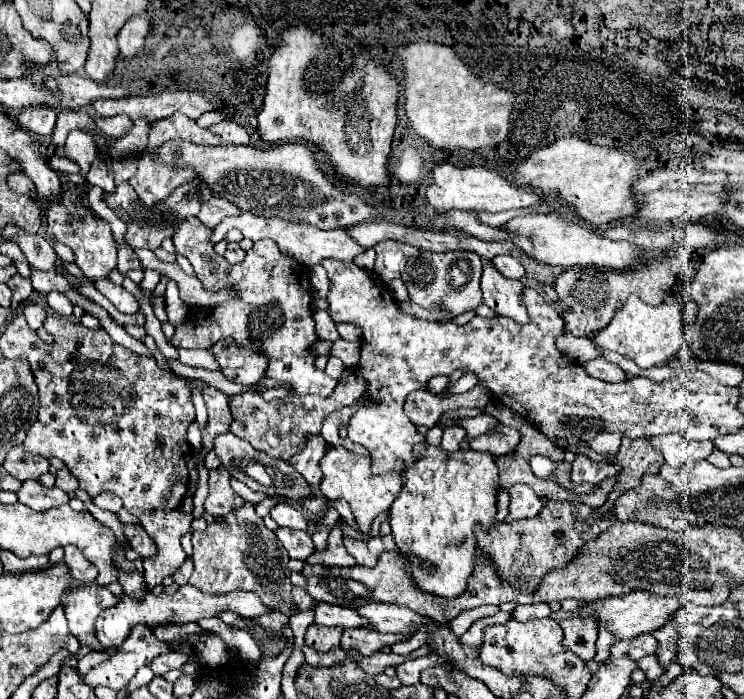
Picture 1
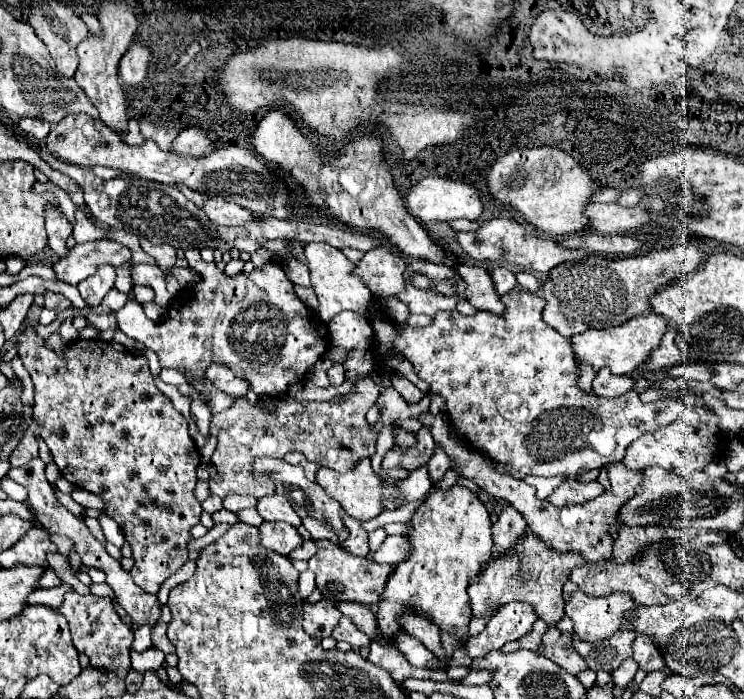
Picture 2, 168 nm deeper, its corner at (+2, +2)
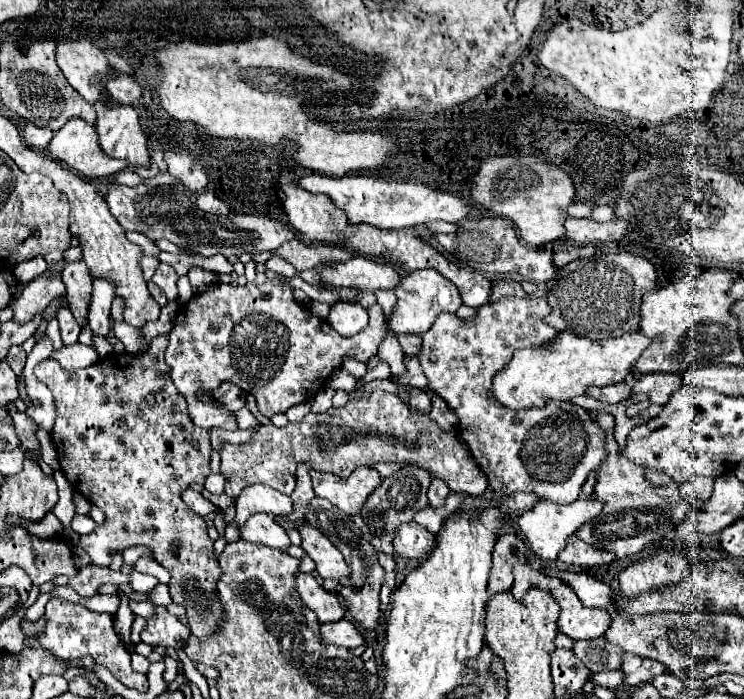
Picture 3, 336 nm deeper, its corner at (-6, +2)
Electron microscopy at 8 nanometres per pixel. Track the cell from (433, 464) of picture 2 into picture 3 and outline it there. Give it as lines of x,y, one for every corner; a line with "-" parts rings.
434,479
432,481
432,485
430,485
430,489
428,489
428,499
430,499
430,505
432,507
440,507
440,505
444,505
444,499
446,499
446,495
450,493
450,489
448,489
448,485
446,485
446,481
442,481
442,479

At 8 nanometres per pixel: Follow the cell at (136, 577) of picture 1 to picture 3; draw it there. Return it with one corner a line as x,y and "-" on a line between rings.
164,605
154,607
154,615
146,619
146,627
140,633
144,643
160,645
160,647
184,647
190,637
190,629
186,629
178,617
170,615

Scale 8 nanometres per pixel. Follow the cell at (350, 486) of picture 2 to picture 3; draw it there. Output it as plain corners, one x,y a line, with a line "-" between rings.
358,467
348,479
320,471
312,471
310,475
314,493
334,503
346,515
356,515
366,503
366,497
382,483
382,477
374,467

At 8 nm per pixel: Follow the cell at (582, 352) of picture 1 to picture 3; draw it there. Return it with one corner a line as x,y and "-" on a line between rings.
599,411
597,421
606,433
608,459
602,463
598,471
594,497
604,501
604,507
596,519
588,521
578,529
578,537
594,547
614,551
618,559
624,559
640,553
646,545
654,541
670,537
670,533
674,533
674,525
678,525
678,521
682,521
682,517
686,517
686,513
690,513
694,505
680,495
678,483
650,485
650,481
646,481
646,469
634,465
626,457
618,457
618,443
613,432
615,425
613,415

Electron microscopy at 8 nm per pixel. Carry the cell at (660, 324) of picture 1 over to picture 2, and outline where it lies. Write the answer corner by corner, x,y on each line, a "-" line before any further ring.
648,313
630,319
630,323
626,321
626,325
620,327
610,327
604,331
588,329
586,333
570,337
570,343
578,365
590,365
594,373
598,373
602,367
608,367
614,375
628,375
646,361
646,353
654,351
654,347
660,345
662,333
666,333
666,323
662,321
662,317

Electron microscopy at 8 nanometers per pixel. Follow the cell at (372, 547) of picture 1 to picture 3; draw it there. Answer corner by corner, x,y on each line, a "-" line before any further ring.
410,521
398,525
398,533
394,535
394,553
408,559
422,559
426,557
436,543
436,537
428,533
422,525

